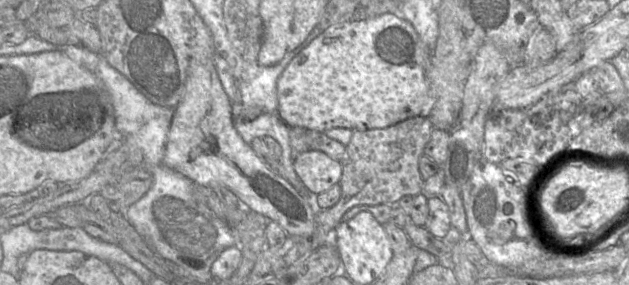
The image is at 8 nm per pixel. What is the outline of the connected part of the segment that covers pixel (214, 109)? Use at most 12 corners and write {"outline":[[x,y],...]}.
{"outline":[[193,61],[163,164],[309,237],[316,215],[235,129],[214,61]]}

